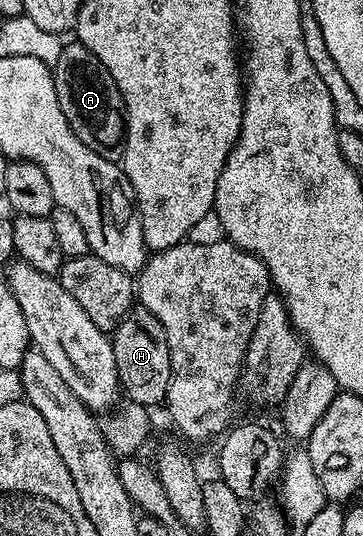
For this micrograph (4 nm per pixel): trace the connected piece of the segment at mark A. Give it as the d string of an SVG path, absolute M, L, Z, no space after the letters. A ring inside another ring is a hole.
M69 40L62 47L55 66L52 69L54 87L58 91L58 103L62 107L62 115L66 115L66 123L102 159L119 162L124 156L124 135L126 118L124 115L124 100L118 91L118 83L102 67L102 59L90 51L80 41Z

